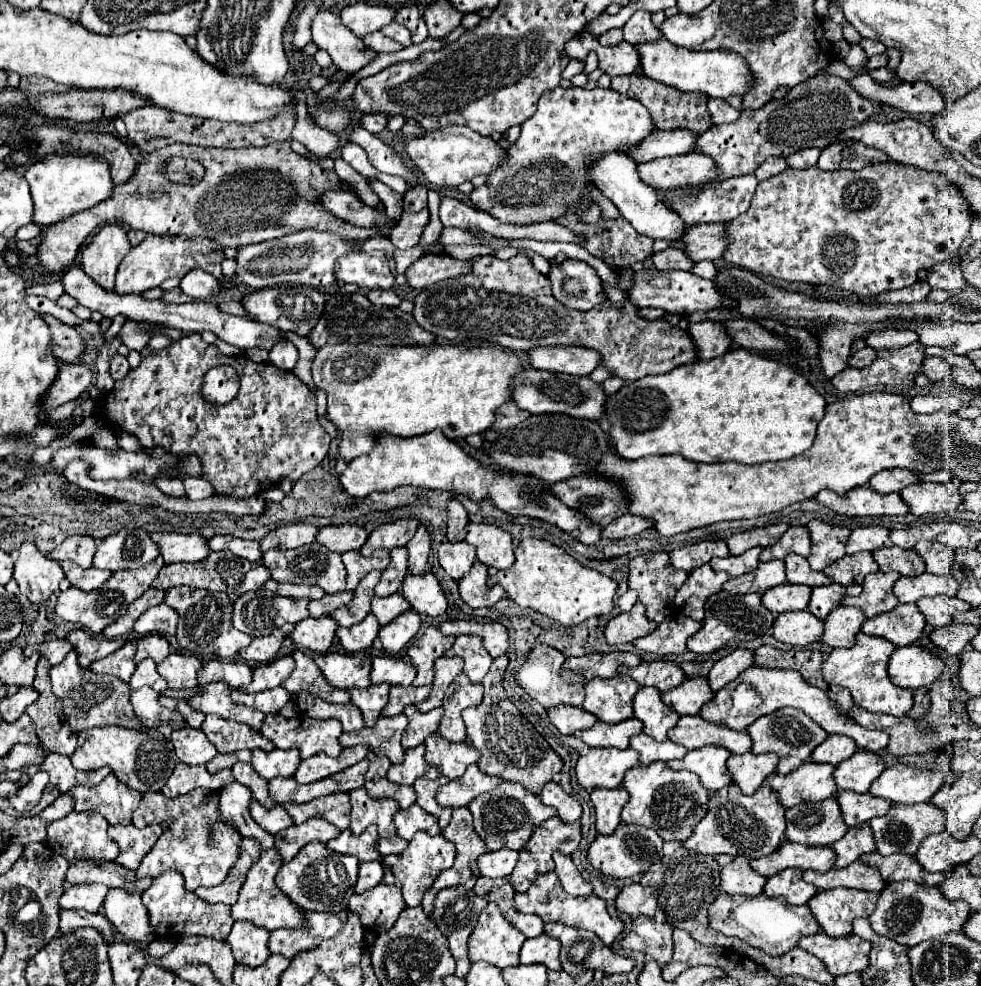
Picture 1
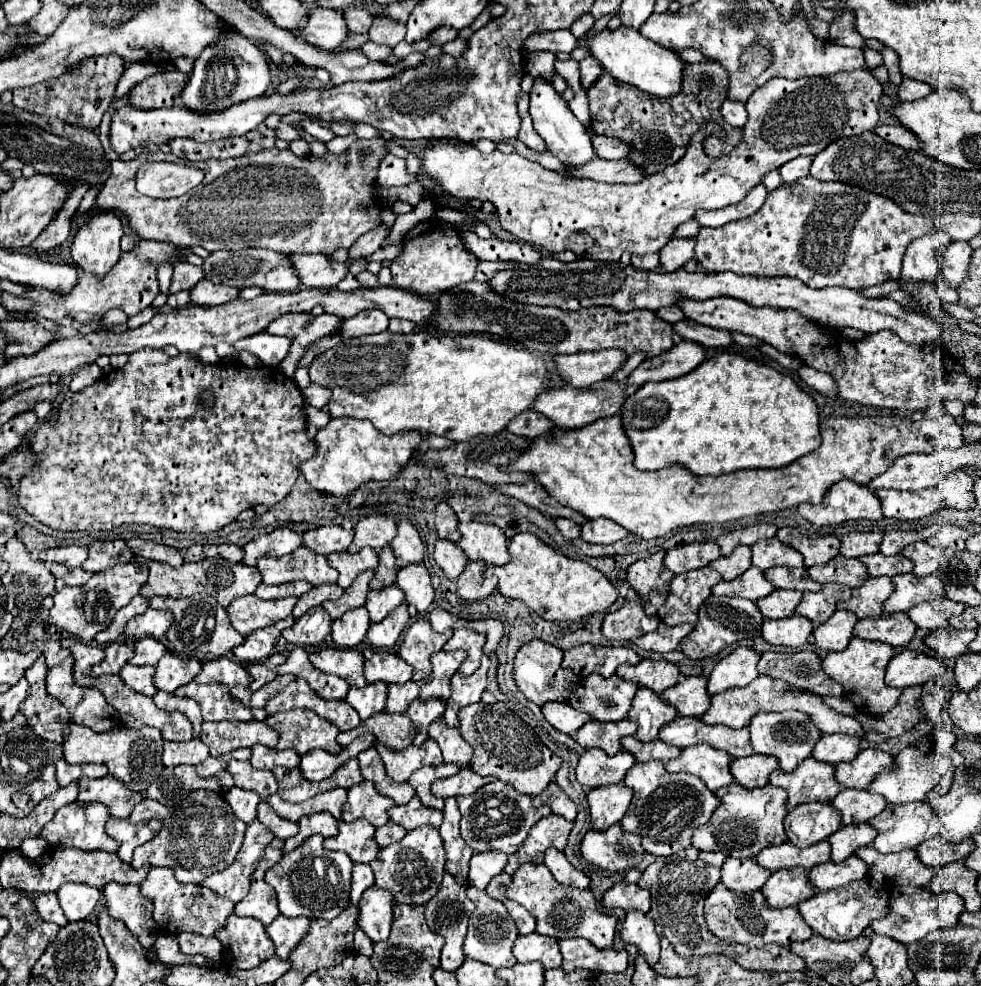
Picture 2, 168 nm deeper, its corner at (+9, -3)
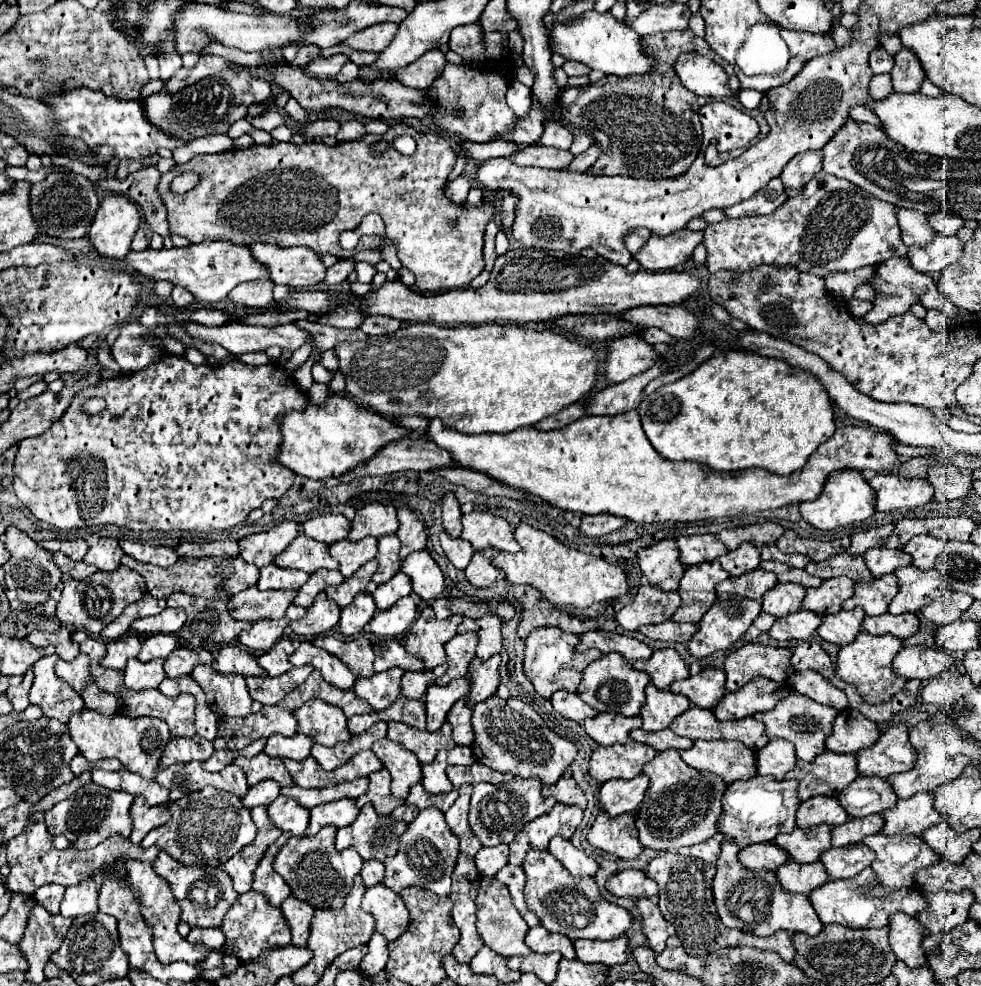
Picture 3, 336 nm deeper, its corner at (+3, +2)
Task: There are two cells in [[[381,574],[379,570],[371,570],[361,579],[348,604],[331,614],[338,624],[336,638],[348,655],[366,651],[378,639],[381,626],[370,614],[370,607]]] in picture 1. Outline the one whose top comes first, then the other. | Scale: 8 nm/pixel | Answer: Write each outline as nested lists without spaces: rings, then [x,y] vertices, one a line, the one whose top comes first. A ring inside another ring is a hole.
[[[371,570],[369,574],[361,579],[361,582],[353,592],[353,598],[348,604],[331,614],[331,618],[337,622],[338,627],[355,626],[370,613],[374,586],[379,583],[381,574],[379,570]]]
[[[369,613],[355,626],[338,627],[336,638],[343,647],[344,653],[355,655],[355,653],[362,653],[372,646],[378,639],[380,628],[377,618]]]

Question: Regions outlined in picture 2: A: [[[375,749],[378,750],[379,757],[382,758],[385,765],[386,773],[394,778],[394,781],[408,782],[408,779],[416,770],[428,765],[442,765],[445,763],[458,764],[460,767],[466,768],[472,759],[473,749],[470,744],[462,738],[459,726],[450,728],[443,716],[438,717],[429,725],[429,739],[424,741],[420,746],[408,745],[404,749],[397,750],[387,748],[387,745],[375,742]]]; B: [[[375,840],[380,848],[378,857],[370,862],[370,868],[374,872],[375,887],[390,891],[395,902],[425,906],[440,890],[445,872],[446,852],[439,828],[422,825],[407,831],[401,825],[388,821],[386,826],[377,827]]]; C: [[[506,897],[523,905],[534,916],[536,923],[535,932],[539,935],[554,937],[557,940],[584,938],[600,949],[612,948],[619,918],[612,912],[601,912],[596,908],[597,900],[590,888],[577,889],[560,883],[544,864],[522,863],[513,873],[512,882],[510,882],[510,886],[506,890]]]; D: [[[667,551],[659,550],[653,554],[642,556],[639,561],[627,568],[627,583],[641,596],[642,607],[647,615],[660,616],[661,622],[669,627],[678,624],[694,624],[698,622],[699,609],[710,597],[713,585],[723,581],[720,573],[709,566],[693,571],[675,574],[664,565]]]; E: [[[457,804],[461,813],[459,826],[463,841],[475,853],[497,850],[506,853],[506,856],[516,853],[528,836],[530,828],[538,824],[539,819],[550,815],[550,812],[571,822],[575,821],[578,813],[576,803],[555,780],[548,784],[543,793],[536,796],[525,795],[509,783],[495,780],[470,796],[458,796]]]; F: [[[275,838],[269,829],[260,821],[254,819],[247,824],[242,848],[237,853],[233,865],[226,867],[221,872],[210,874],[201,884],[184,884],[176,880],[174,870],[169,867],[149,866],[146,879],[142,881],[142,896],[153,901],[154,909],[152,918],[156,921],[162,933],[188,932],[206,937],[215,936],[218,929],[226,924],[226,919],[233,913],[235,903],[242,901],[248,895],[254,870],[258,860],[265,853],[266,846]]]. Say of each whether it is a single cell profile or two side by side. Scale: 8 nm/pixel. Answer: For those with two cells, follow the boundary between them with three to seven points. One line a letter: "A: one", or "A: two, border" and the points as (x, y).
A: two, border (429, 738), (432, 738), (437, 743), (444, 761)
B: two, border (408, 831), (400, 840), (380, 848)
C: one
D: two, border (675, 574), (669, 582), (668, 594), (657, 609), (657, 614)
E: two, border (532, 796), (531, 802), (535, 806), (546, 804), (551, 811)
F: two, border (200, 884), (212, 888), (219, 895), (225, 896), (234, 903)

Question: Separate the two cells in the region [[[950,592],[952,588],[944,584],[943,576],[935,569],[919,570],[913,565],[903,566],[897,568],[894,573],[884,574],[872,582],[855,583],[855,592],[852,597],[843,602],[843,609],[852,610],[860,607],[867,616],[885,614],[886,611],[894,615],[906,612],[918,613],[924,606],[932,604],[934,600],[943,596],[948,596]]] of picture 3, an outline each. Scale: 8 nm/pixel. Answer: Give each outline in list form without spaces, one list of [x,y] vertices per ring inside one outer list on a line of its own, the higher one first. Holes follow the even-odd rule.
[[[913,565],[903,566],[897,568],[894,575],[898,580],[898,592],[888,607],[890,614],[918,613],[924,606],[952,592],[935,569],[919,570]]]
[[[894,573],[884,574],[872,582],[857,582],[852,597],[843,602],[843,609],[860,607],[867,616],[885,614],[897,592],[898,580]]]

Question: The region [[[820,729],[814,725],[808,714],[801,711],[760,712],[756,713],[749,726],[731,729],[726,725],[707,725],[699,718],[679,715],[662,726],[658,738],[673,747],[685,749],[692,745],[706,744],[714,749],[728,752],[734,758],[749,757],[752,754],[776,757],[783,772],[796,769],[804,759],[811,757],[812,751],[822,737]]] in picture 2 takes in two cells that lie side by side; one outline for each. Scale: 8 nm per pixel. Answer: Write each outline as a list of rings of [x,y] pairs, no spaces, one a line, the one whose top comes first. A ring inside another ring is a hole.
[[[795,710],[756,713],[750,721],[749,733],[755,754],[776,757],[783,772],[794,771],[804,759],[811,757],[815,745],[823,735],[808,714]]]
[[[679,715],[662,726],[658,738],[673,747],[685,749],[692,745],[706,744],[728,752],[734,758],[755,754],[749,726],[731,729],[726,725],[707,725],[699,718]]]

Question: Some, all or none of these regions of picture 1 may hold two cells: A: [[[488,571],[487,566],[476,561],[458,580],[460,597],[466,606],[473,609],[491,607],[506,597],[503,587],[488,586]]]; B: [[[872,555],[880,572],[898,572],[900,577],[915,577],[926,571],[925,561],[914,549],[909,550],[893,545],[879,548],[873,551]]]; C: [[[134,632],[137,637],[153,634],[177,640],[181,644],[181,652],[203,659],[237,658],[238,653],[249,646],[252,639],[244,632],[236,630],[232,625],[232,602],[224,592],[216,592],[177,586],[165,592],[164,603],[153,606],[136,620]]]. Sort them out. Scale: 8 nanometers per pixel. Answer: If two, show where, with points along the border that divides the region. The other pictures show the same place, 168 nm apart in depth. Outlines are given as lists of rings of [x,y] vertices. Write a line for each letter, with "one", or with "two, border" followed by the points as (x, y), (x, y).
A: one
B: one
C: two, border (164, 603), (177, 615), (174, 637)

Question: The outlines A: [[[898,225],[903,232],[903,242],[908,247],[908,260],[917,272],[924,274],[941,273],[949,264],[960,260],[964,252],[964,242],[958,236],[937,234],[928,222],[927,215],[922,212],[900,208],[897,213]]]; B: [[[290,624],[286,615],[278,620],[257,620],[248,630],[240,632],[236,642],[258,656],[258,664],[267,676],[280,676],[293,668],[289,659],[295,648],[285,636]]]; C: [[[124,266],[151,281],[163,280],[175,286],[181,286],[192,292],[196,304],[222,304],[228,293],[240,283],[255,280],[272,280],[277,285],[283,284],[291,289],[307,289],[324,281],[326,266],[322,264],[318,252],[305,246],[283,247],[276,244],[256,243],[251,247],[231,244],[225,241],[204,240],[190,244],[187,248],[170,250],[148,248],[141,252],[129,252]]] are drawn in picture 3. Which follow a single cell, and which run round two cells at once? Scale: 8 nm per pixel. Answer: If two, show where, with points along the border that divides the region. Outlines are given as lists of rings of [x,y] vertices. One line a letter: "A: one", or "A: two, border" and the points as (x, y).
A: two, border (936, 233), (930, 243), (923, 246), (908, 247)
B: two, border (284, 636), (271, 646), (258, 656)
C: two, border (251, 247), (251, 252), (267, 267), (271, 279)

